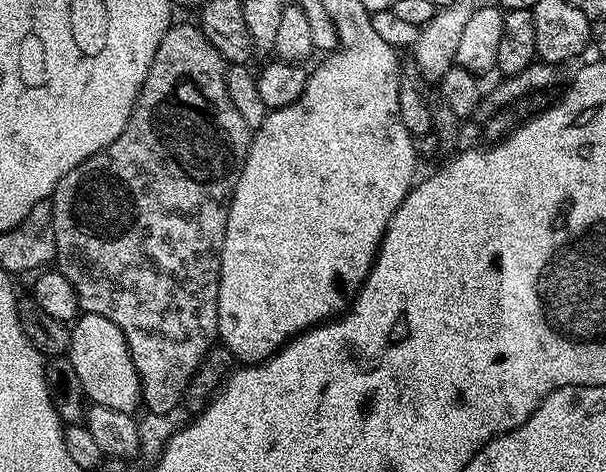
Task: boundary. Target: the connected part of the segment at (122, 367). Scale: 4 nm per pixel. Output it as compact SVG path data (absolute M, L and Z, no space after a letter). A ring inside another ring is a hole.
M84 312L71 325L70 331L72 337L66 359L74 366L74 374L78 374L78 382L84 387L85 397L92 404L110 406L110 410L135 413L135 408L139 409L142 404L140 375L122 330L118 330L110 318L102 318L102 314Z

